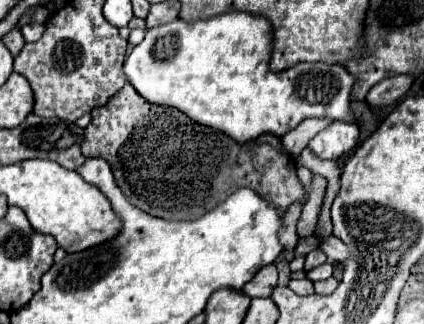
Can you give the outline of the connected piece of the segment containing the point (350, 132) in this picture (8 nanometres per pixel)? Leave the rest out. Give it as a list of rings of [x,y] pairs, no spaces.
[[[333,122],[329,128],[317,134],[309,142],[309,148],[323,160],[337,160],[341,154],[355,148],[359,138],[359,126],[351,122]]]

